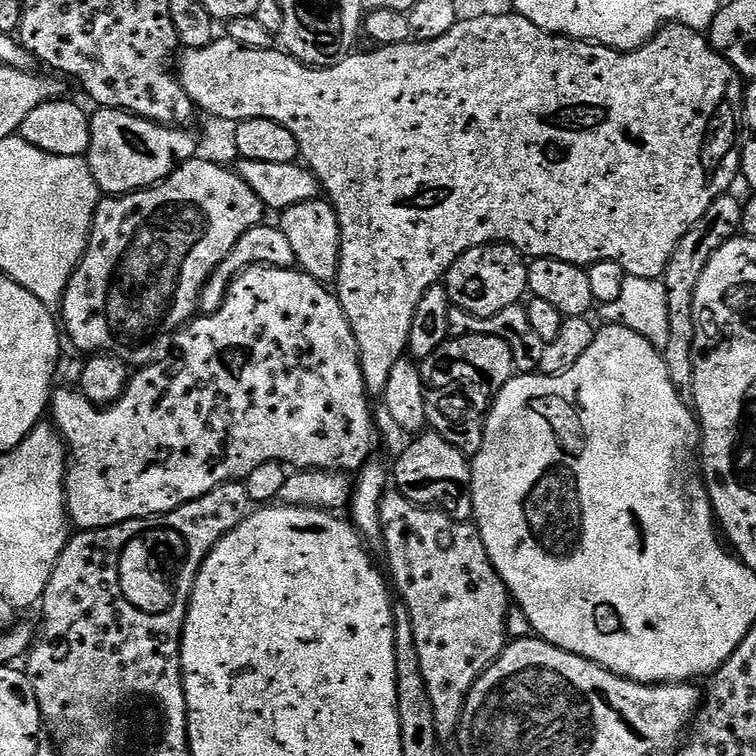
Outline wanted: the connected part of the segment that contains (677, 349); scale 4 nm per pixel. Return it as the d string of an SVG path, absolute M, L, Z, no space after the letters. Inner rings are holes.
M732 194L719 196L718 199L706 210L706 214L696 223L678 242L670 262L663 274L666 286L666 302L670 306L670 338L662 349L662 355L666 362L666 370L670 370L670 382L674 382L674 390L678 390L678 398L687 408L695 409L694 398L694 362L692 361L692 347L694 346L694 334L696 323L694 322L694 294L698 290L698 281L702 278L702 270L714 258L714 254L728 240L737 239L741 231L740 223L744 217L744 204L736 201Z

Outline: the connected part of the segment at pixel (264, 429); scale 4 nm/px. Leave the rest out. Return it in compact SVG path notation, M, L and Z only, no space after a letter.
M253 266L239 273L236 281L227 285L224 301L217 312L200 314L175 333L176 349L169 360L149 362L131 373L126 390L115 402L104 407L92 404L83 392L57 387L50 401L50 420L66 445L66 471L64 474L64 503L68 505L69 521L77 529L91 530L121 524L127 520L144 520L148 516L162 516L191 500L210 494L218 486L231 480L243 481L258 463L256 440L300 440L308 468L331 468L333 472L359 473L369 463L372 447L376 444L376 424L372 421L372 408L368 387L362 376L360 347L350 330L350 322L342 310L335 291L328 292L321 281L291 268Z

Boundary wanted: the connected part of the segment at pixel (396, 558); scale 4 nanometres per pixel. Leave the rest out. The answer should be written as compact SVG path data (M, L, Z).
M388 490L380 503L380 527L382 545L388 551L387 571L391 583L398 596L400 591L404 599L403 607L410 614L414 626L414 642L418 642L422 678L426 682L426 694L430 694L430 706L434 706L436 735L441 741L448 742L452 735L452 739L457 735L465 719L468 695L474 682L502 655L509 643L507 620L510 593L490 562L475 523L455 520L439 508L415 504L402 493Z

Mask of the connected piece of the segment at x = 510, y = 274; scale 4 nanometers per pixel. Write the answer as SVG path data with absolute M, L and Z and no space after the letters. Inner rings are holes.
M483 244L471 248L450 266L446 287L455 307L475 316L493 316L525 299L528 292L526 257L513 244Z

